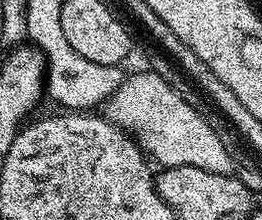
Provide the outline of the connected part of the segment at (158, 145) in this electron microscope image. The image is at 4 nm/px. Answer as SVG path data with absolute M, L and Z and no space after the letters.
M155 72L134 74L131 78L129 75L106 99L104 114L119 130L128 132L155 163L159 162L159 167L191 166L213 174L234 174L231 147L221 144L219 131L210 127L209 120L180 95Z

